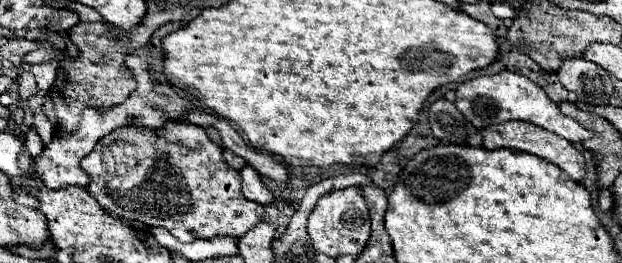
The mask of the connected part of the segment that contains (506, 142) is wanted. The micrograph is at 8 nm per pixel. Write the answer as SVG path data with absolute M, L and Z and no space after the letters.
M503 122L503 124L495 124L489 128L481 130L483 136L483 146L489 150L495 148L511 148L511 150L519 150L519 152L531 152L555 166L559 166L561 170L565 170L575 182L581 182L585 178L585 158L583 154L567 140L563 140L561 136L555 136L549 130L543 130L531 122Z

